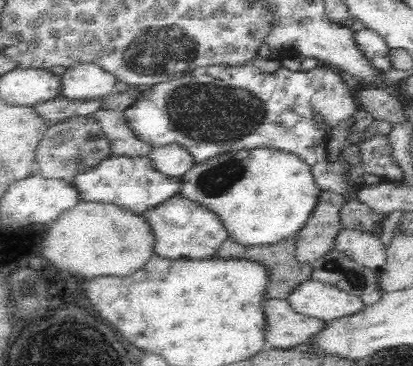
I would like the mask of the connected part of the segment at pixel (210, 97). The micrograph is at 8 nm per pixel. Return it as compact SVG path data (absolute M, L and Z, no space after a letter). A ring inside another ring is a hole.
M251 62L239 66L204 66L182 77L153 84L141 93L135 104L124 110L124 115L129 128L143 142L153 147L176 142L191 153L195 165L232 150L267 147L293 153L311 167L315 183L321 191L341 195L352 190L358 181L350 178L352 166L340 154L337 162L329 162L327 143L331 135L325 130L331 130L333 126L354 116L358 109L356 91L345 75L333 66L322 63L308 72L293 72L281 65L273 74L259 71ZM318 113L323 114L327 128L317 126L317 122L313 121Z

